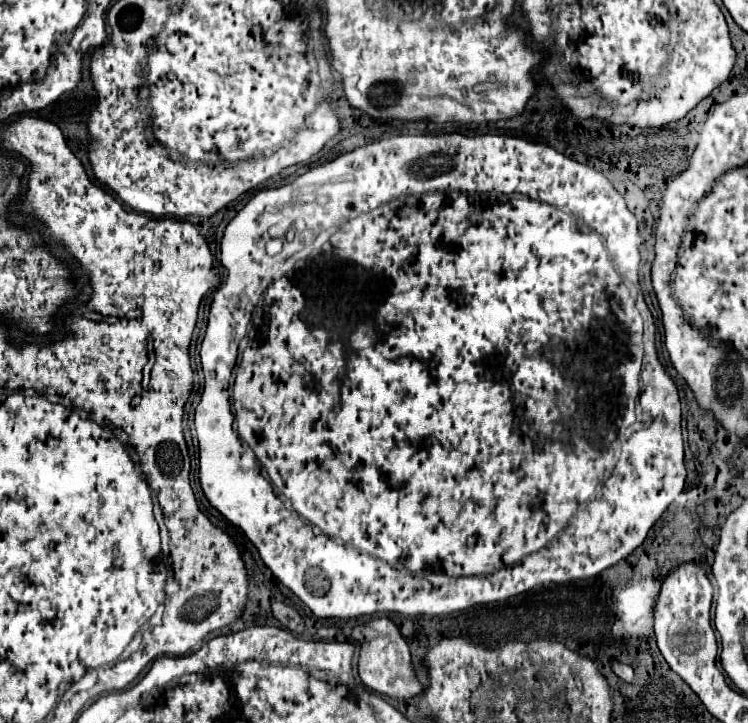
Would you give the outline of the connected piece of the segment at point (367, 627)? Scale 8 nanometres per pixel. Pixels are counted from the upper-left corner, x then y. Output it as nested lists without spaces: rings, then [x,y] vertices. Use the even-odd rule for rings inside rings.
[[[377,617],[377,619],[371,619],[363,625],[357,625],[353,629],[353,639],[359,641],[359,645],[361,645],[359,677],[361,677],[365,687],[369,687],[381,695],[395,697],[395,699],[415,697],[423,691],[421,683],[417,681],[417,677],[413,673],[409,647],[407,647],[403,635],[399,633],[399,629],[395,627],[395,623],[391,619]]]

